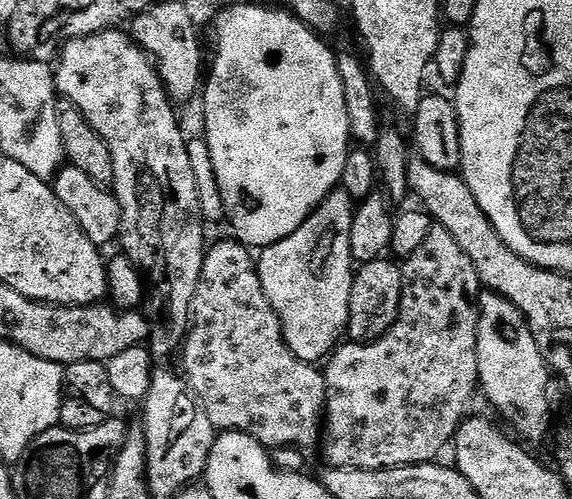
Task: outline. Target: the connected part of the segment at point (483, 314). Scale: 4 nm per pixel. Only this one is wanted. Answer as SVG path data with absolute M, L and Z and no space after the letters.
M490 290L480 291L479 321L477 322L477 370L479 371L479 388L487 395L487 400L524 436L524 441L532 440L539 444L551 428L551 400L547 397L547 387L553 381L552 373L547 367L545 358L533 338L527 316L501 294Z

